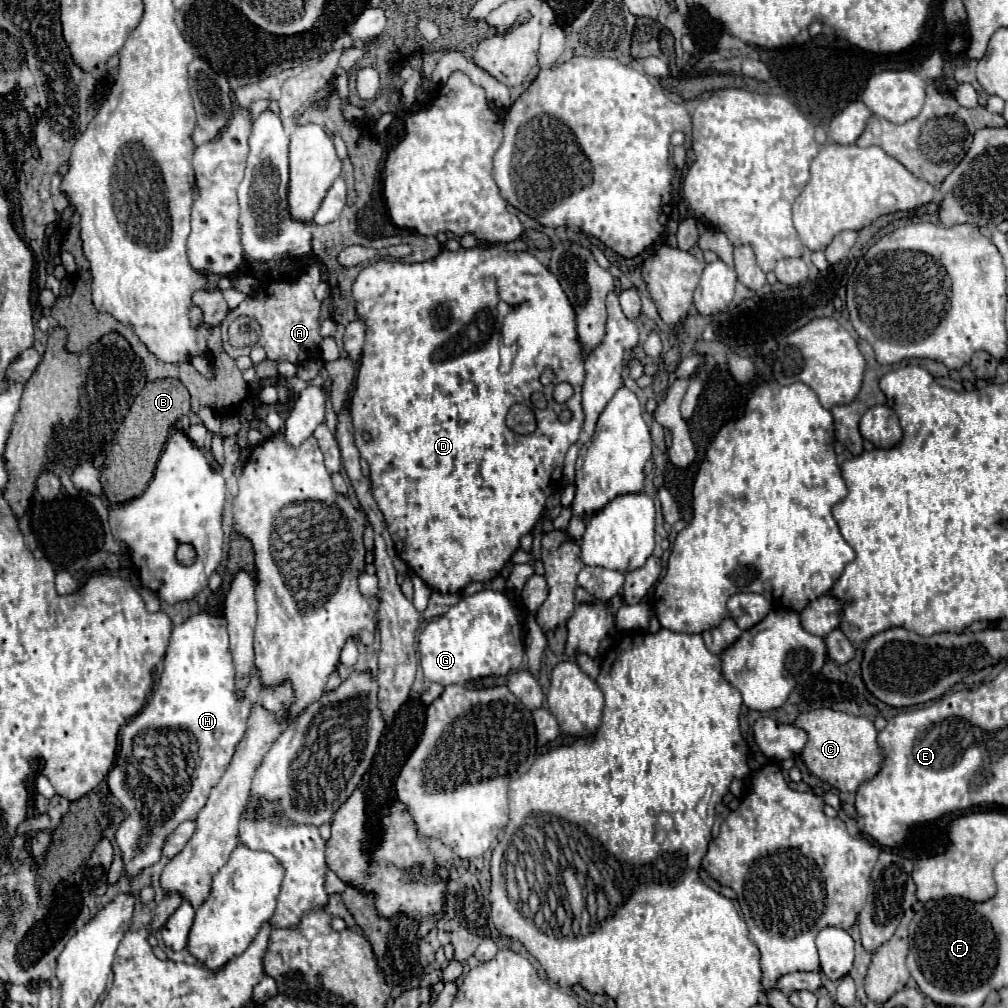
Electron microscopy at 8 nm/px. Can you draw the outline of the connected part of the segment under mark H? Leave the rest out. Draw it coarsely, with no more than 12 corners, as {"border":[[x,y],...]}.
{"border":[[224,617],[174,627],[146,707],[120,729],[110,793],[124,871],[196,819],[256,703],[236,697]]}

